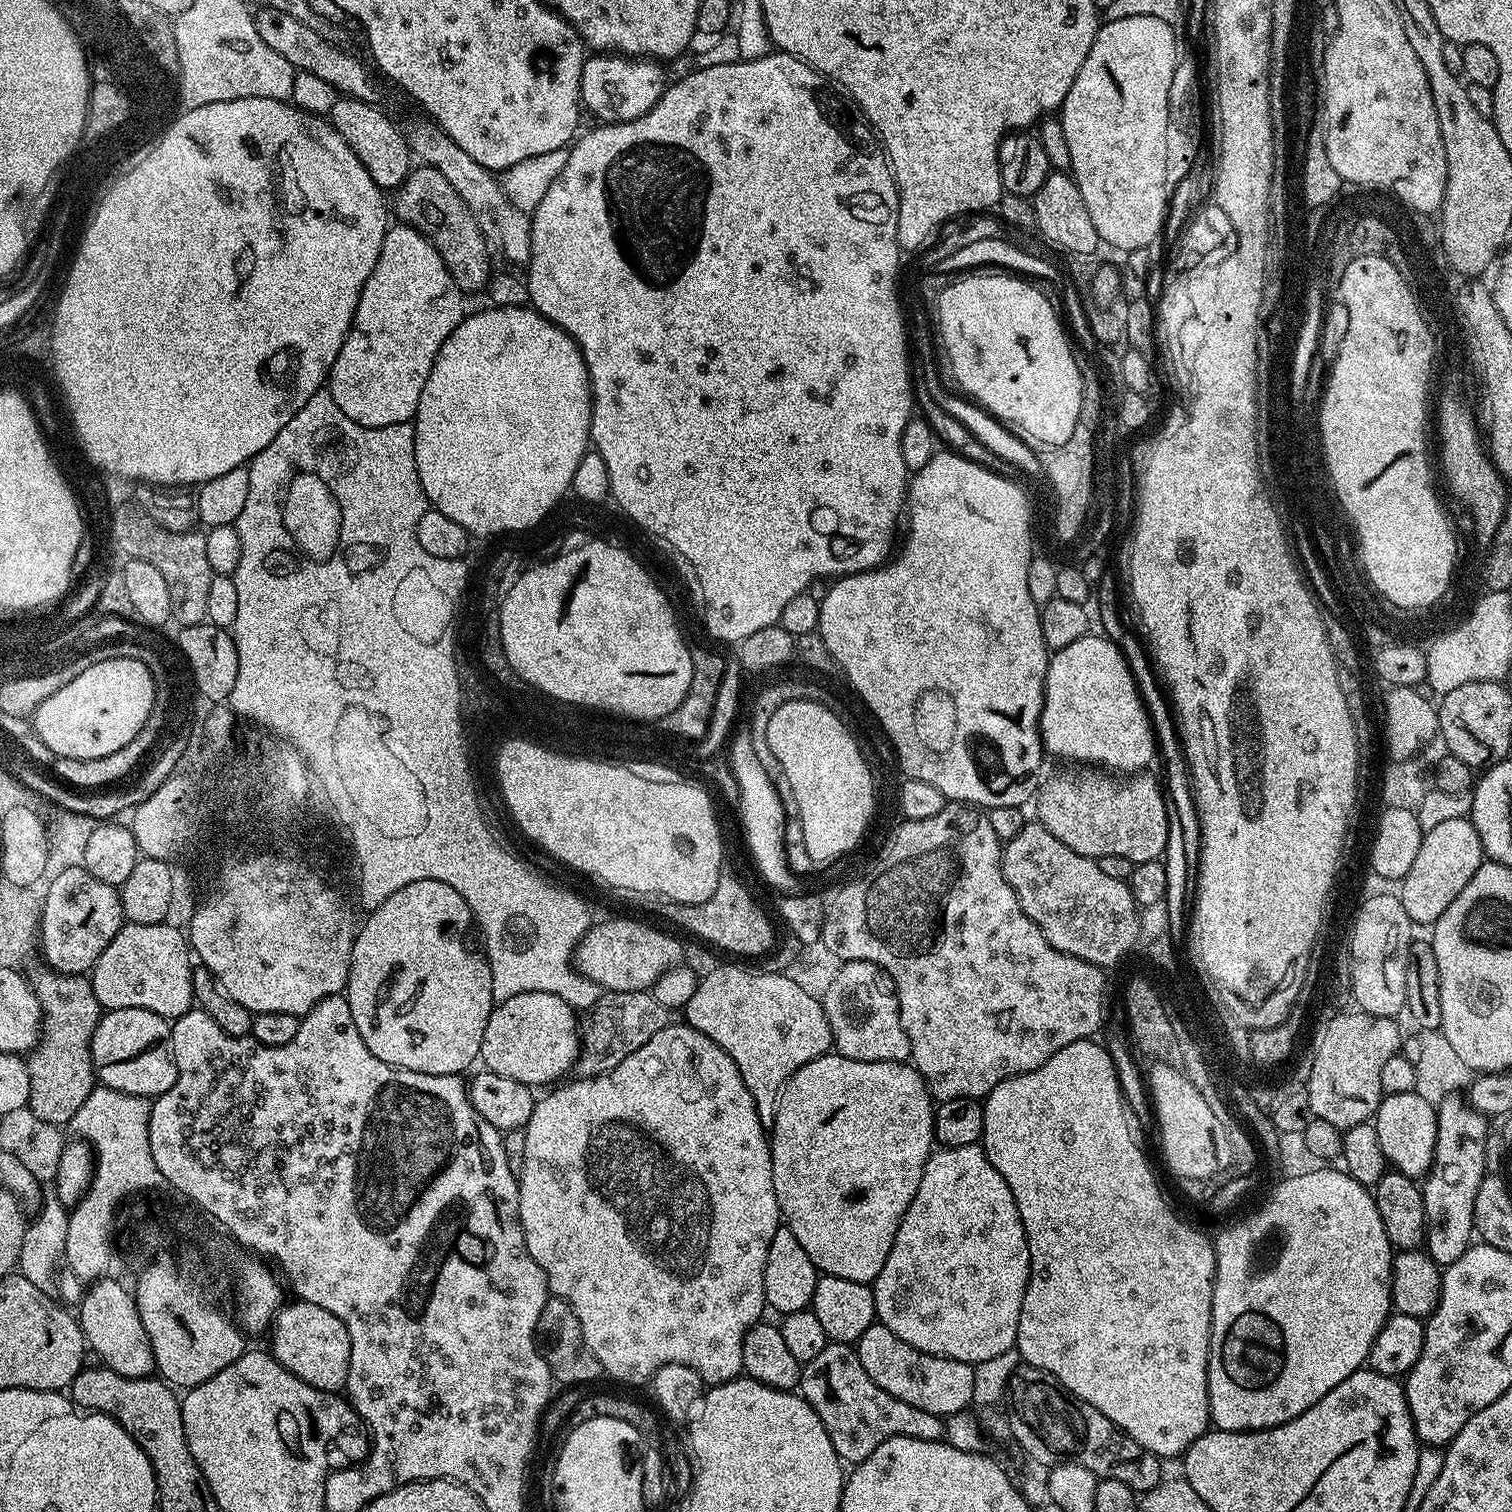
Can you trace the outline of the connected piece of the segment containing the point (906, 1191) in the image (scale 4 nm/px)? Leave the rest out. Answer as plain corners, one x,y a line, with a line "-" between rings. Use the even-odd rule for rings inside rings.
829,1054
814,1058
814,1062
806,1062
784,1084
780,1099
776,1101
776,1121
770,1129
772,1146
772,1173
774,1174
774,1194
778,1198
778,1206
783,1227
798,1238
802,1250
810,1254
810,1262
814,1262
817,1273
834,1278
846,1278
850,1282
862,1282
871,1285
882,1274
882,1266
886,1266
886,1258
890,1254
890,1246
894,1246
894,1234
898,1234
898,1226
914,1198
918,1194
918,1182
922,1182
924,1163
934,1151
934,1101
920,1071
911,1063
898,1062
862,1062
854,1058
846,1058
839,1054

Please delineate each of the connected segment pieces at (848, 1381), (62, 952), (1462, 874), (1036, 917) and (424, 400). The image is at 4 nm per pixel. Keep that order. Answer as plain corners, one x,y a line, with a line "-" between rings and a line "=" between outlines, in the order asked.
828,1343
821,1352
810,1358
810,1362
800,1369
800,1382
798,1385
799,1395
822,1418
822,1426
826,1426
826,1434
830,1434
830,1442
834,1450
840,1455
845,1465
855,1466
862,1463
886,1438
895,1436
909,1436
910,1438
922,1438
923,1440
938,1440
945,1434
945,1421
941,1417
930,1414
926,1410
918,1410
918,1406
910,1406
910,1402
902,1402
894,1398
894,1394
886,1394
866,1370
862,1370
862,1362
858,1358
855,1347
850,1344
=
83,866
63,871
51,883
40,916
38,948
44,951
49,969
64,976
87,973
96,960
110,946
114,934
124,927
124,911
117,888
94,878
=
1462,817
1447,819
1446,822
1439,823
1434,830
1424,833
1414,863
1410,865
1410,870
1398,884
1400,901
1406,914
1412,919
1413,925
1431,926
1438,918
1442,918
1442,914
1446,914
1446,906
1450,906
1450,902
1454,902
1454,898
1462,894
1466,882
1474,878
1474,874
1480,869
1481,864
1485,863
1485,860
1482,838
1478,838
1478,830
1474,830
1471,819
=
1025,822
1022,830
1007,840
1000,853
1000,865
1030,922
1042,930
1050,946
1067,956
1072,956
1072,950
1078,950
1078,932
1086,924
1086,908
1090,908
1090,902
1098,902
1098,898
1110,902
1114,894
1126,896
1128,889
1125,881
1102,874
1093,857
1070,850
1070,846
1058,842
1039,822
=
531,306
487,307
473,316
472,313
465,315
454,334
450,334
450,338
442,342
442,350
438,350
438,358
434,358
430,378
426,378
426,386
422,386
422,398
418,398
418,410
414,417
414,458
418,478
422,482
422,490
429,505
435,511
446,514
446,518
454,518
454,522
458,522
458,526
462,526
472,536
480,532
484,538
490,538
494,531
504,530
506,526
520,528
524,524
532,524
537,517
546,512
548,505
556,500
558,495
568,496
565,484
573,474
580,456
589,451
592,435
592,383
588,380
588,367
575,340

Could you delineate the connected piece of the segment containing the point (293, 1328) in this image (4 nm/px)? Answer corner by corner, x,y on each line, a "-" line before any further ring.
297,1299
285,1303
272,1322
270,1351
282,1367
302,1382
323,1392
339,1393
347,1385
350,1370
350,1334
346,1326
330,1310

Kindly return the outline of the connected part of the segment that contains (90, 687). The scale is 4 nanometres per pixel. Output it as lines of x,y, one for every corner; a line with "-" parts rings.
110,658
109,661
98,662
89,666
78,676
71,679
37,706
34,713
34,727
42,742
53,751
56,758
106,758
106,754
114,754
114,750
122,750
126,742
146,724
151,708
155,706
155,684
151,672
140,661
134,658

